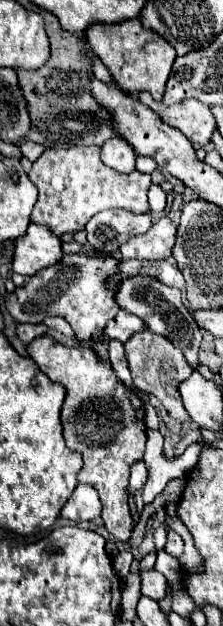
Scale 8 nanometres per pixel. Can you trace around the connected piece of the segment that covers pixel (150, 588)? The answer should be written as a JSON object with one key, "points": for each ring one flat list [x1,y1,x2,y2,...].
{"points":[[143,571,141,573,141,593,149,599,161,601,165,597,167,579,159,571]]}

